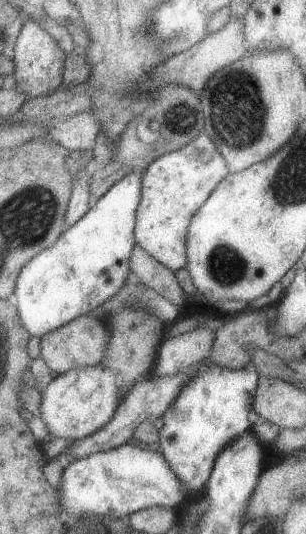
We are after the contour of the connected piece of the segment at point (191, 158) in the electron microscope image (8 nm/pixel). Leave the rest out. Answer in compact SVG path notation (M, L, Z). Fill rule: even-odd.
M203 132L191 145L186 145L183 149L172 151L156 159L144 173L143 199L137 213L137 225L135 237L137 245L146 249L154 259L166 265L172 271L187 268L188 265L188 233L196 213L215 193L216 187L231 173L231 166L226 165L226 159L218 151L216 143Z

